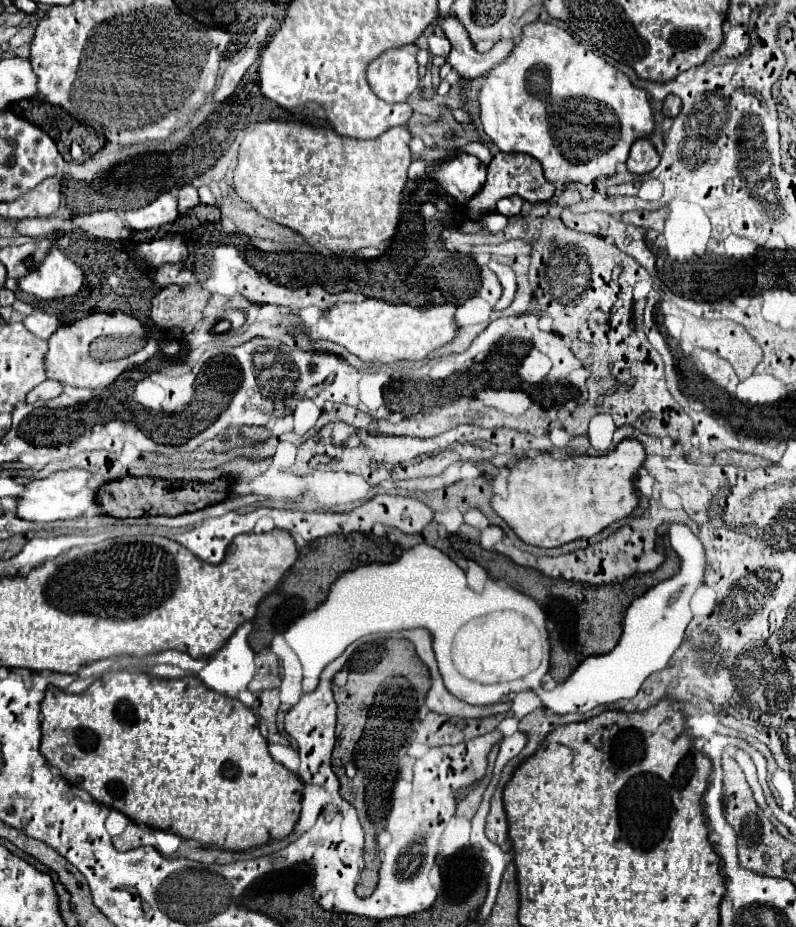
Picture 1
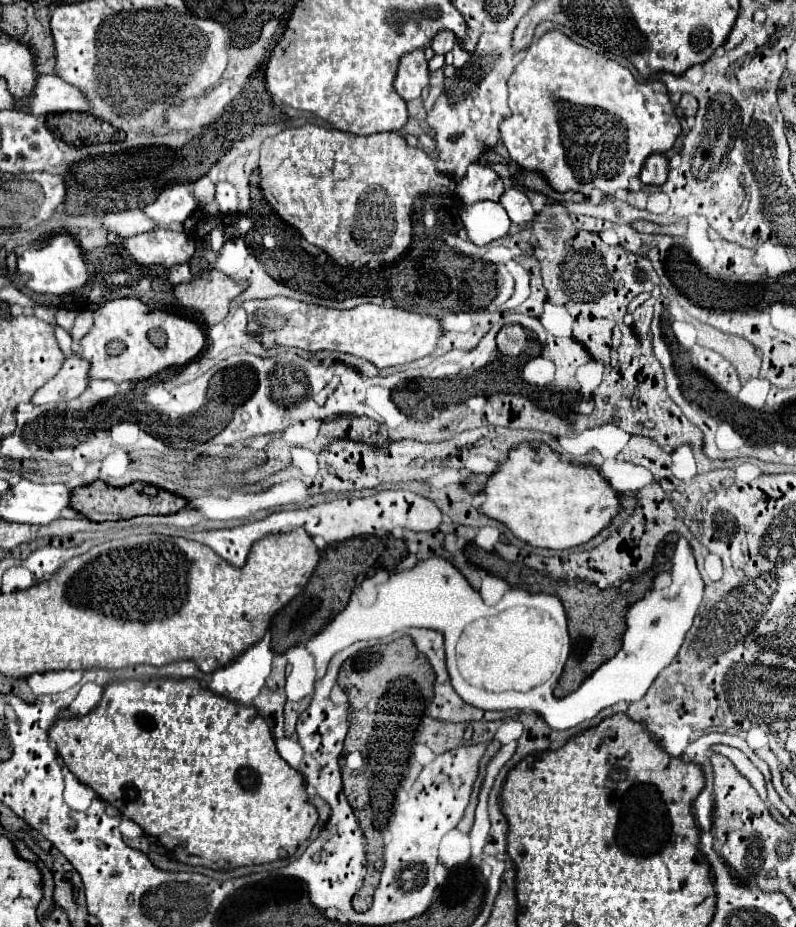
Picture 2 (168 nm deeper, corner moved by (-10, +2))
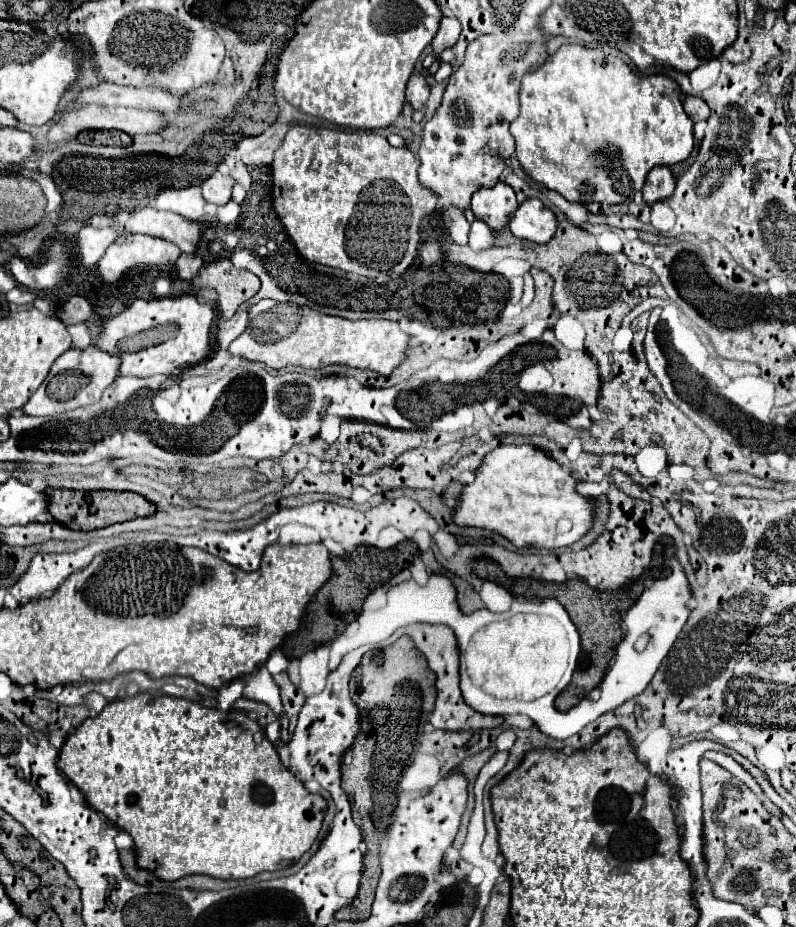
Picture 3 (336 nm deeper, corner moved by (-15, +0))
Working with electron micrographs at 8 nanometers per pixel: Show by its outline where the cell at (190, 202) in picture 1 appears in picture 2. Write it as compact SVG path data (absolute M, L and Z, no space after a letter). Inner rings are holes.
M200 178L194 182L194 196L200 200L200 202L210 202L214 200L214 182L210 178Z

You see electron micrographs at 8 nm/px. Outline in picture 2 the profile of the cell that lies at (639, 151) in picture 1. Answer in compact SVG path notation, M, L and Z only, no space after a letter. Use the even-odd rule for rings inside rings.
M654 154L644 162L644 168L640 172L642 184L648 186L662 186L668 176L668 160L662 154Z

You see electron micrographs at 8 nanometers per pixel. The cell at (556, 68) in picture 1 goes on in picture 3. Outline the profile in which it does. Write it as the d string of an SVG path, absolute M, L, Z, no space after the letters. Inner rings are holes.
M563 44L541 66L527 72L519 102L519 116L511 122L519 164L537 184L559 192L569 202L623 204L643 188L651 168L683 162L693 150L693 122L683 110L677 82L661 74L637 76L621 58L581 44Z

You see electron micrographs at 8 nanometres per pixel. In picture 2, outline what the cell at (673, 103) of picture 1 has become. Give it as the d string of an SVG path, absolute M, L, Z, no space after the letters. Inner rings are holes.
M684 94L678 104L678 110L682 112L682 116L694 116L698 110L698 100L692 94Z

